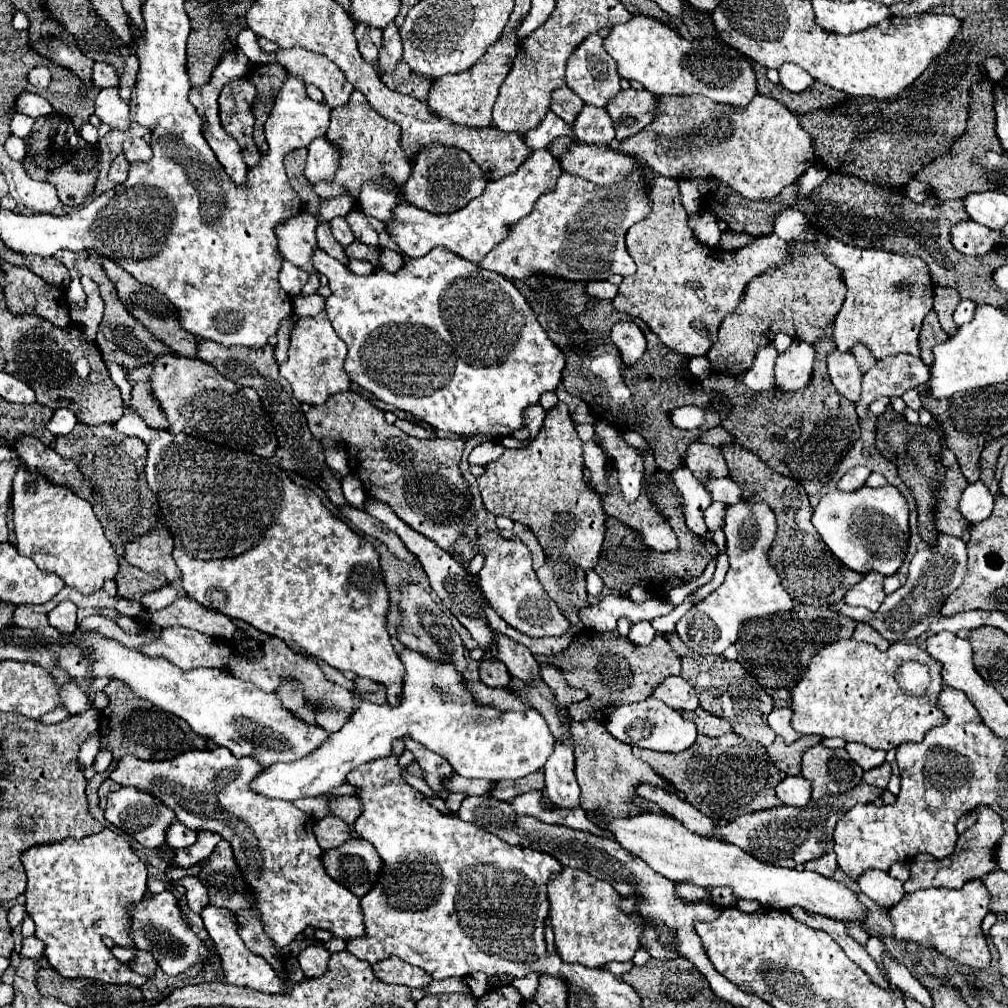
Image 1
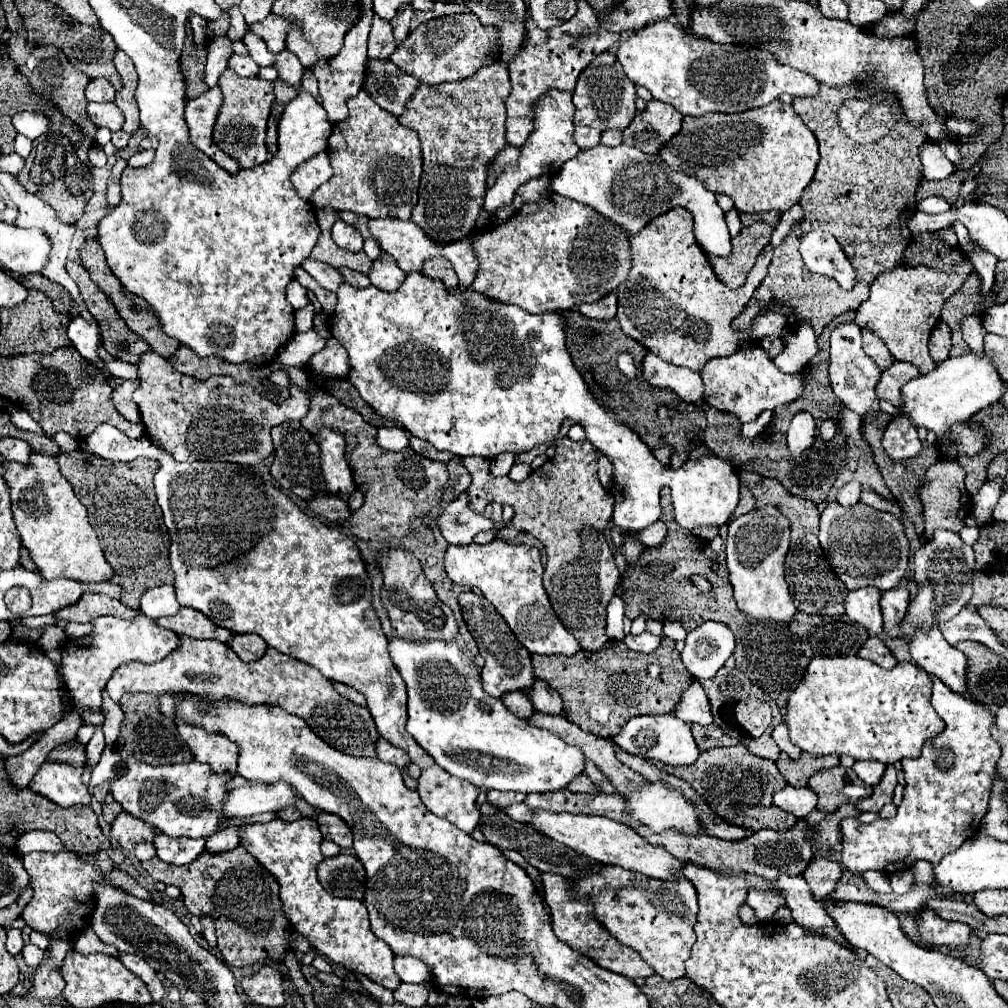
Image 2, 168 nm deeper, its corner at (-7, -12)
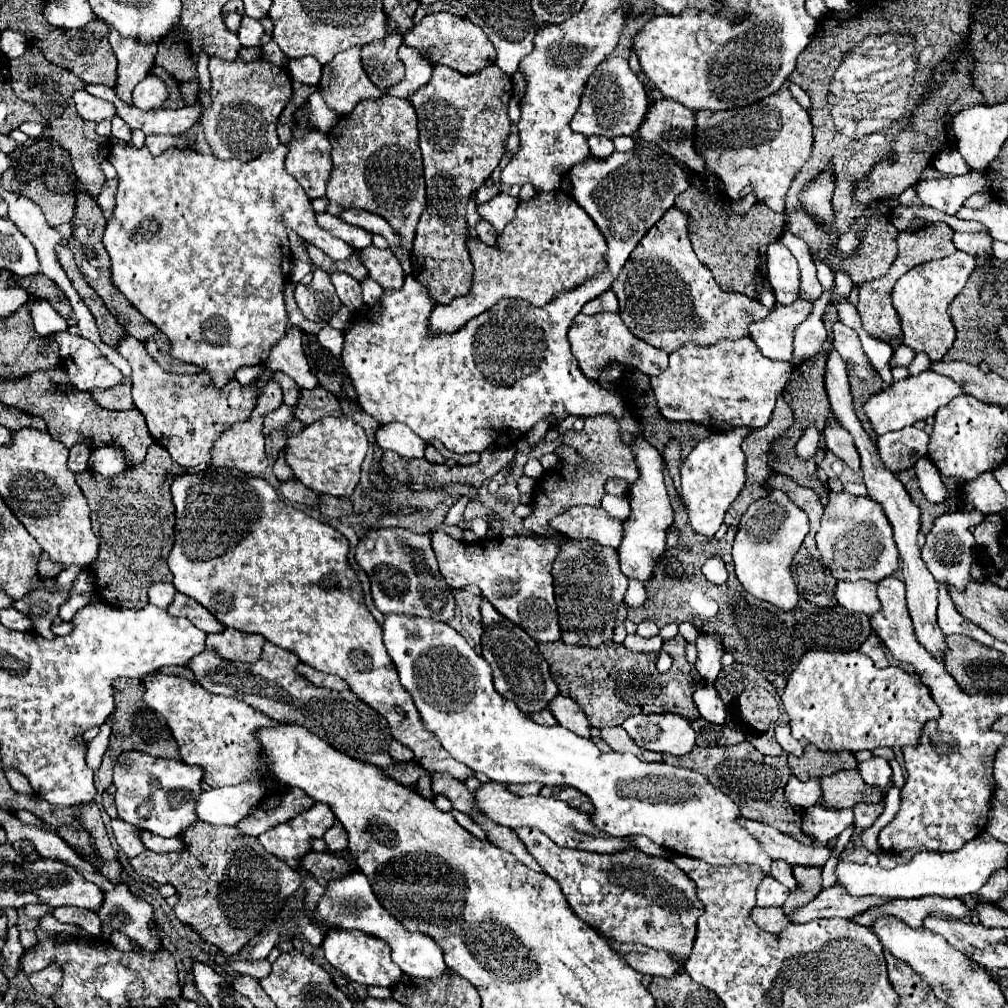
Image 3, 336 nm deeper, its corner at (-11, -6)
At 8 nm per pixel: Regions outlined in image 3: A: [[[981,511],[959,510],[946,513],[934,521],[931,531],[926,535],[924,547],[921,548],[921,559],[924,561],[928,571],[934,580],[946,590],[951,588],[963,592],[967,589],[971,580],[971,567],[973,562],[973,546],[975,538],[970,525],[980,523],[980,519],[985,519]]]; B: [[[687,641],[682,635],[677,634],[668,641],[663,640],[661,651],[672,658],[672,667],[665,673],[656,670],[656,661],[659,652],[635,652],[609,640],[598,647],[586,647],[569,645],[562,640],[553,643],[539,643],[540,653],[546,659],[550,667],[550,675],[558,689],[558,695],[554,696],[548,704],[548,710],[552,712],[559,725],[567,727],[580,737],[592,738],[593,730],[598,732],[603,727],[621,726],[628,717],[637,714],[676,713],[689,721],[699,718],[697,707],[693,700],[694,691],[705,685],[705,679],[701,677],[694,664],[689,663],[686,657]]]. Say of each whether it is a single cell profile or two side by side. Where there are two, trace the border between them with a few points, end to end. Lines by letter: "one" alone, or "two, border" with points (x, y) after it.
A: one
B: two, border (559, 692), (569, 696), (580, 707), (592, 730)

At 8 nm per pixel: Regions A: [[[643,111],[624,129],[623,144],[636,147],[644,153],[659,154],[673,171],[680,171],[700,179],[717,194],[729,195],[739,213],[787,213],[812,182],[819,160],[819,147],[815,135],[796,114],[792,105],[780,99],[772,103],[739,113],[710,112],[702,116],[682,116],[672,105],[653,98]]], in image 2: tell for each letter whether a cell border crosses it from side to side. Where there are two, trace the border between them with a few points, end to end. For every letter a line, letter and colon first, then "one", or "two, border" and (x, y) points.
A: two, border (683, 116), (679, 131), (658, 150), (659, 153)

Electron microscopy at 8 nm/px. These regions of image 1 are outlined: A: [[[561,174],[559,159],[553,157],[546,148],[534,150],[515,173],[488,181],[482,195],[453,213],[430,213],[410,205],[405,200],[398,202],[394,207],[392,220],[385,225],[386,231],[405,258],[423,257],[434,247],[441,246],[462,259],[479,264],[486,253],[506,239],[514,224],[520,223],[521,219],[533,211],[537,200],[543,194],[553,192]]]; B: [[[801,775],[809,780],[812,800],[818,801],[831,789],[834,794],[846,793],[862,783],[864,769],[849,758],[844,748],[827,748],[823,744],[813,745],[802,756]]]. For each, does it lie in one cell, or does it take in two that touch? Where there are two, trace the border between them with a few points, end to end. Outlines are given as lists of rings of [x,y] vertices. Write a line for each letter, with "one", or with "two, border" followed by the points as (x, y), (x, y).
A: one
B: one

